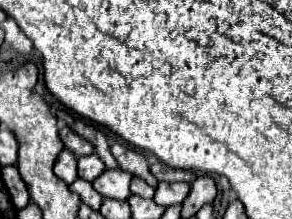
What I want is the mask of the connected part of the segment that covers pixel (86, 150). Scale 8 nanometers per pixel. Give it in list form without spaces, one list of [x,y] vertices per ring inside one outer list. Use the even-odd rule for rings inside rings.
[[[70,127],[60,129],[60,139],[62,139],[64,147],[68,147],[76,157],[84,157],[84,155],[94,153],[94,147],[88,141],[84,141],[82,137],[78,137],[76,133],[72,133]]]

